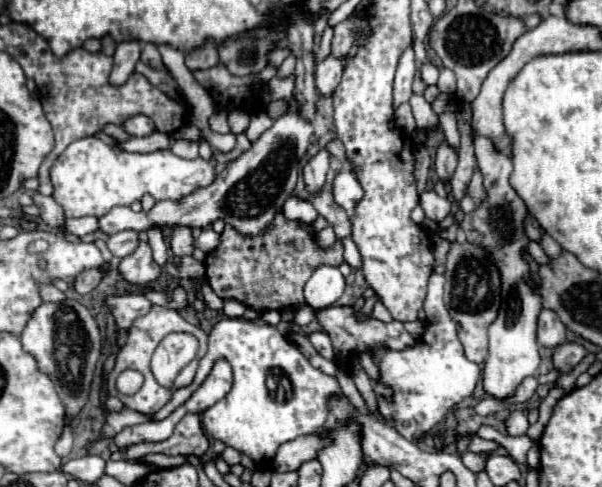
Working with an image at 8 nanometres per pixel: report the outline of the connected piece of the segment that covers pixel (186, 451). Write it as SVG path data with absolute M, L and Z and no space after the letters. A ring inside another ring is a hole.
M188 414L184 416L176 428L174 428L174 434L168 438L168 440L162 440L162 442L140 442L140 444L134 444L126 450L126 458L130 460L140 460L142 456L146 454L166 454L166 456L176 456L176 454L182 454L182 456L204 456L210 448L210 440L202 428L202 422L200 422L200 416L196 414Z

